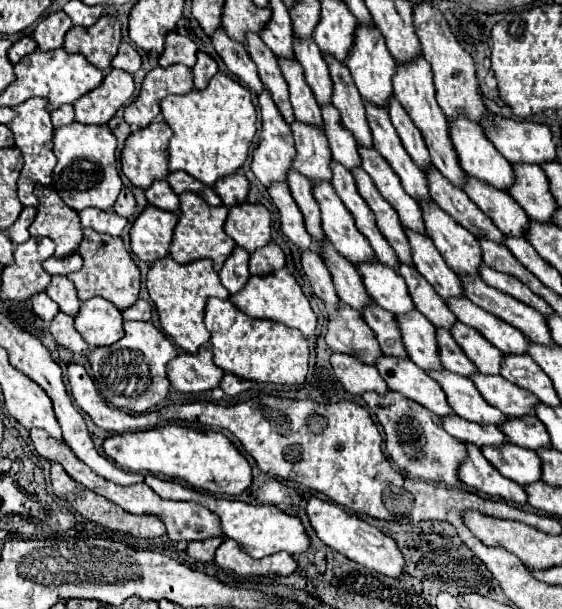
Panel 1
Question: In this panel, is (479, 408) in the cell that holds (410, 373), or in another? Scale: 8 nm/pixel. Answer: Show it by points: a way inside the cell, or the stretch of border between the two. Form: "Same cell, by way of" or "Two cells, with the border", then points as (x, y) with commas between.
Two cells, with the border (427, 372), (427, 375), (432, 377), (442, 387), (448, 399), (449, 407), (452, 407), (455, 413)

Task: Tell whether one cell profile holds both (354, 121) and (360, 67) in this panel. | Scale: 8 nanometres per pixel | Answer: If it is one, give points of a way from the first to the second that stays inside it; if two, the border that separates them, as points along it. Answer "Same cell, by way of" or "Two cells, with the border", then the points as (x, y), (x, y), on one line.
Two cells, with the border (345, 63), (354, 79), (355, 87), (365, 103)

